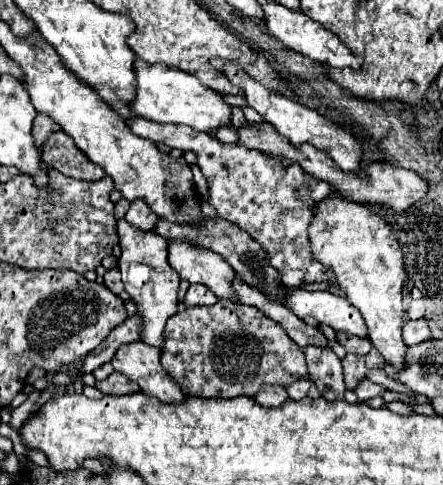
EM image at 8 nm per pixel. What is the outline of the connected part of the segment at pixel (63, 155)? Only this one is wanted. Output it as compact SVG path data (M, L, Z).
M62 130L54 132L42 144L42 160L46 166L76 180L100 180L104 176L104 172L100 172L96 164L90 164L88 158L76 148L72 138Z

